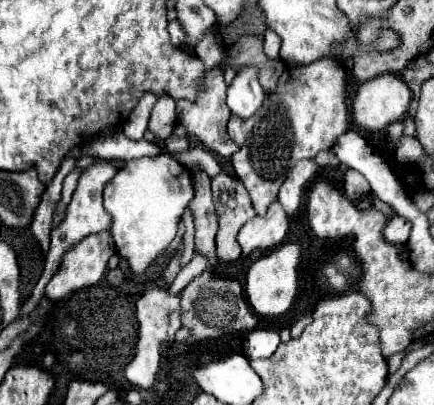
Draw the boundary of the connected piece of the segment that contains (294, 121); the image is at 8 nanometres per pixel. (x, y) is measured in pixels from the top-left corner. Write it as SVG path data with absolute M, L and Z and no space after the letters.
M332 59L288 67L282 73L276 91L266 93L264 105L252 119L238 119L232 115L228 121L228 135L240 145L232 155L232 167L250 193L256 213L264 215L268 205L276 201L278 189L296 161L314 159L316 153L328 151L334 145L334 139L348 131L348 125L344 69Z

